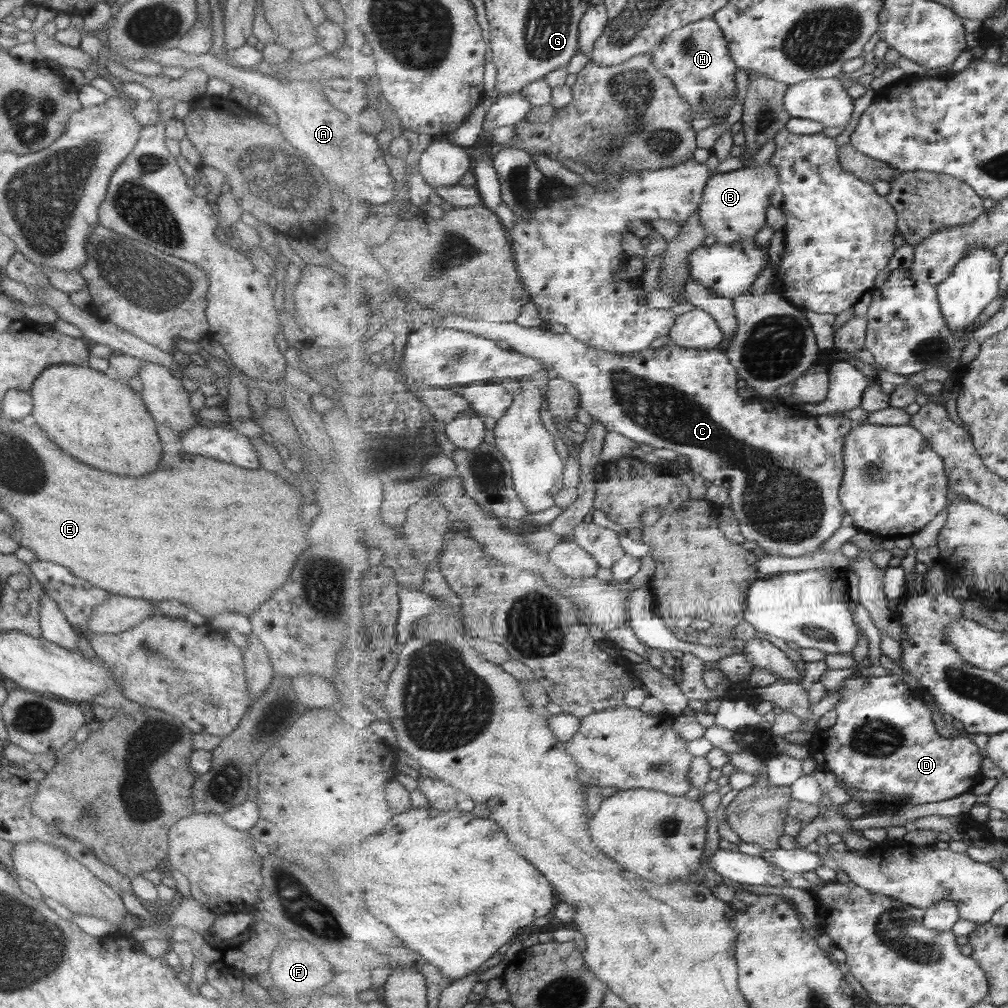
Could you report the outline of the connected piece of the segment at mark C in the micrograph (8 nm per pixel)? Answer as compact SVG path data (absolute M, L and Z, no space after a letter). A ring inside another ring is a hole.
M468 320L466 323L466 333L476 334L483 338L497 342L506 342L512 349L538 358L542 362L548 364L550 370L549 376L551 378L566 378L570 382L574 382L582 394L581 407L589 412L595 419L600 420L610 432L620 432L624 436L628 436L632 440L639 442L639 444L648 444L656 448L670 448L679 454L676 457L678 462L678 469L682 472L693 471L700 476L705 476L706 481L711 481L715 486L725 487L729 489L729 496L732 499L732 509L736 518L741 525L741 532L747 541L758 542L758 545L764 548L772 556L786 556L790 558L802 557L807 554L816 552L824 542L828 542L840 528L842 522L846 518L846 506L842 503L841 488L845 482L846 475L846 438L857 427L856 423L845 415L838 415L836 413L827 415L810 415L800 408L788 408L783 406L780 402L752 403L746 402L746 398L740 394L740 386L738 380L741 376L737 366L730 360L726 349L690 349L689 347L677 346L670 343L663 348L650 348L635 355L623 355L620 353L609 353L605 350L593 348L586 345L586 342L581 342L568 332L565 334L554 334L546 327L539 328L525 328L516 322L497 323L490 321L474 321Z

